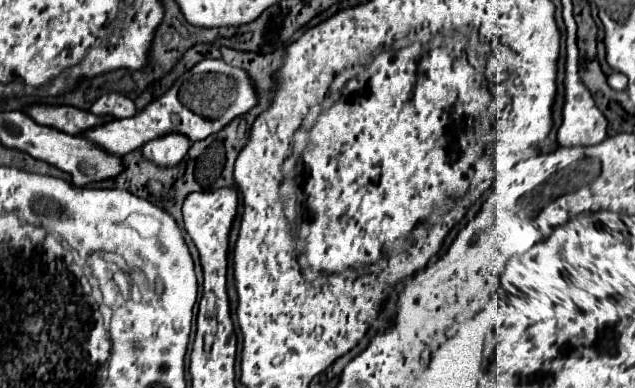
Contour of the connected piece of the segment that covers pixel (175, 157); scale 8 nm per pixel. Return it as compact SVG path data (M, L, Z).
M163 136L163 140L153 140L151 144L145 144L141 152L147 160L155 162L157 166L171 168L179 164L179 160L183 160L189 146L191 142L183 140L183 136Z

